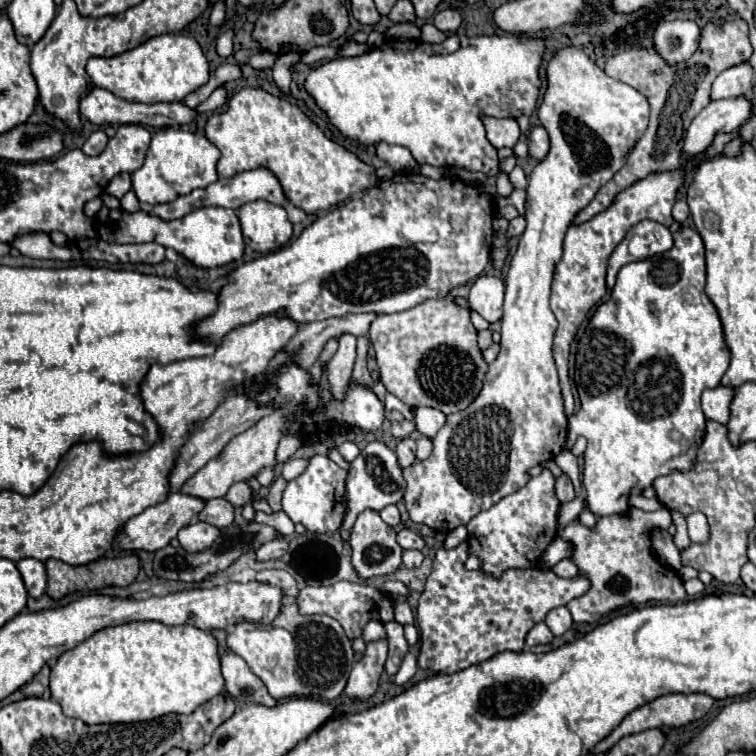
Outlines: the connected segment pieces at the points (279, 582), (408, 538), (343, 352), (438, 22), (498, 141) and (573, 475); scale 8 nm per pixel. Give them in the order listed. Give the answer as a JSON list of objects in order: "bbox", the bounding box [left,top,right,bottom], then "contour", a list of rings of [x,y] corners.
[{"bbox":[255,570,299,596],"contour":[[[261,570],[261,572],[257,572],[255,580],[279,586],[279,588],[283,588],[283,592],[287,596],[297,596],[297,592],[299,592],[299,586],[295,584],[293,576],[287,570]]]},{"bbox":[397,528,425,550],"contour":[[[403,528],[401,532],[397,532],[397,542],[401,544],[401,548],[423,550],[423,546],[425,546],[423,536],[419,536],[419,534],[415,534],[413,530],[407,530],[407,528]]]},{"bbox":[327,334,357,400],"contour":[[[343,334],[339,338],[339,350],[327,364],[329,386],[331,386],[331,394],[335,400],[343,400],[343,396],[347,394],[351,370],[353,370],[353,362],[355,362],[355,342],[357,342],[355,336]]]},{"bbox":[433,8,461,34],"contour":[[[447,8],[447,10],[441,10],[441,12],[435,14],[433,24],[435,24],[435,28],[439,28],[445,34],[455,34],[459,24],[461,24],[461,16],[459,16],[457,10]]]},{"bbox":[483,116,519,148],"contour":[[[483,116],[483,126],[487,128],[487,140],[495,146],[495,148],[513,148],[519,140],[519,126],[517,120],[513,118],[491,118],[491,116]]]},{"bbox":[555,450,581,494],"contour":[[[563,450],[559,456],[555,456],[555,462],[557,466],[573,480],[575,484],[575,492],[579,494],[579,488],[581,488],[581,482],[579,482],[579,466],[577,466],[577,458],[571,454],[571,450]]]}]

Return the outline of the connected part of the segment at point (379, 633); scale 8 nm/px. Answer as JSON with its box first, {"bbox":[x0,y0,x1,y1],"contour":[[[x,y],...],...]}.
{"bbox":[363,622,385,644],"contour":[[[369,622],[363,630],[363,640],[365,644],[369,642],[375,642],[375,640],[383,640],[385,638],[385,628],[381,622]]]}

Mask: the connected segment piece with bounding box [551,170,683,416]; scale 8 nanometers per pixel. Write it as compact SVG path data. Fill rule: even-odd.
M665 172L665 174L651 174L633 186L625 188L621 194L617 194L615 202L589 222L581 226L569 226L565 240L563 240L563 256L555 268L553 288L551 288L551 310L559 322L559 328L553 338L553 358L559 372L559 384L561 394L565 402L565 414L571 416L575 402L569 386L569 372L567 372L567 358L569 358L569 346L577 334L579 324L587 318L591 308L601 302L601 298L607 292L605 286L605 270L607 260L611 252L617 248L617 244L627 236L627 232L641 220L649 218L663 226L669 226L673 222L671 208L675 204L675 192L683 182L683 172Z

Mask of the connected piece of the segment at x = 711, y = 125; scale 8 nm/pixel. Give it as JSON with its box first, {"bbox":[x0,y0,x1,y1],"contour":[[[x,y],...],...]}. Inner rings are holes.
{"bbox":[683,96,753,154],"contour":[[[735,96],[727,100],[711,100],[707,108],[703,108],[695,120],[691,122],[683,150],[687,154],[701,154],[717,132],[733,132],[739,130],[753,116],[753,102],[745,96]]]}

